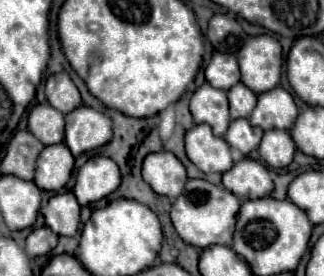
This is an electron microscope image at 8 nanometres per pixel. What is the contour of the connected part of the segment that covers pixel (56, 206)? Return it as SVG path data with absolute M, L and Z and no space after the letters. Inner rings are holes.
M71 191L53 195L41 213L45 215L47 227L57 235L73 237L79 229L79 203Z

